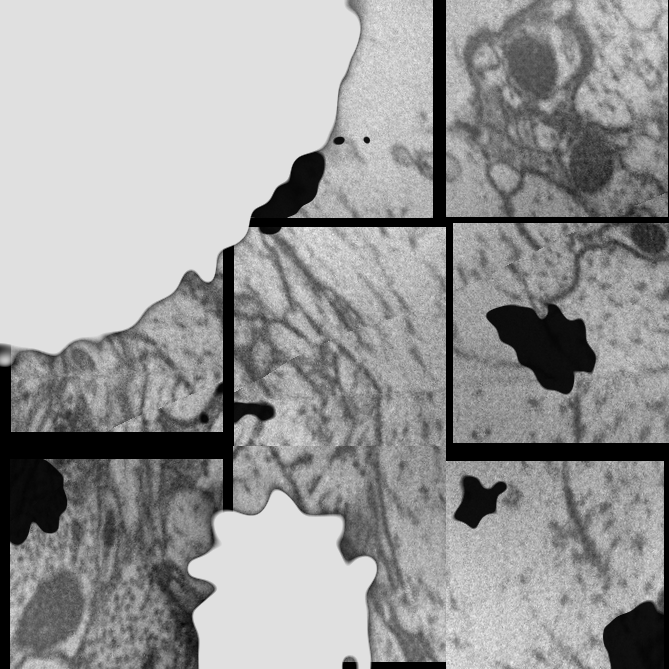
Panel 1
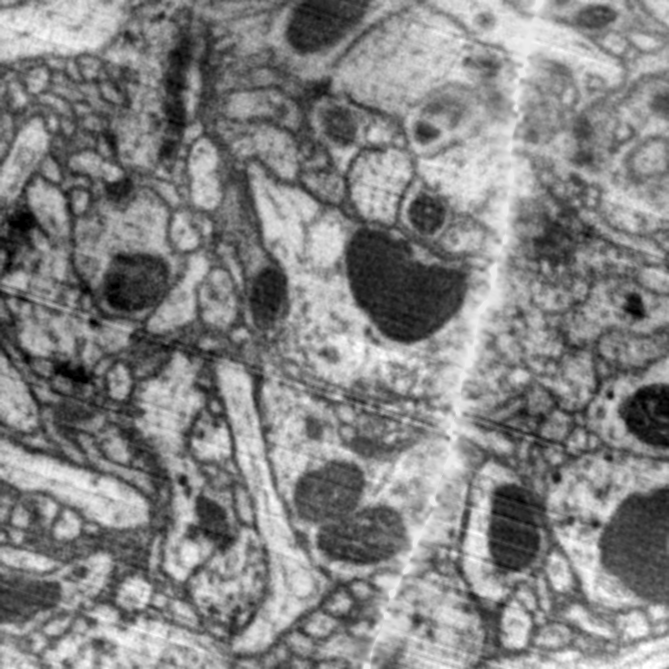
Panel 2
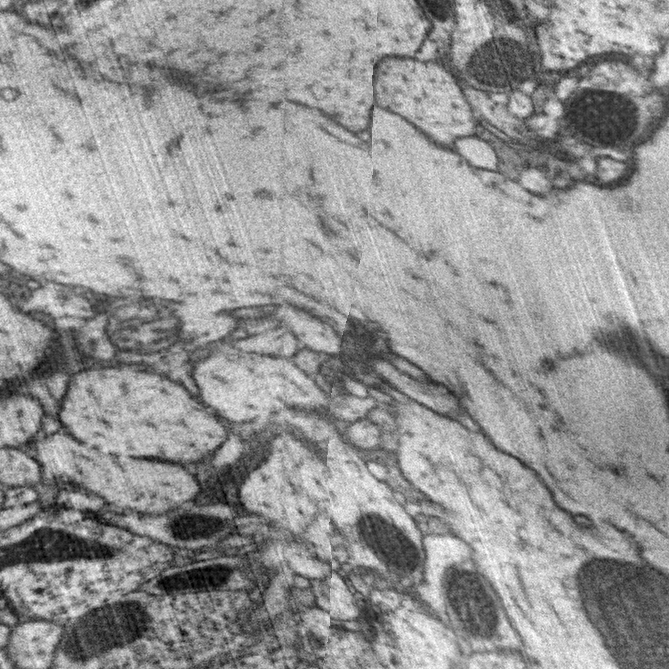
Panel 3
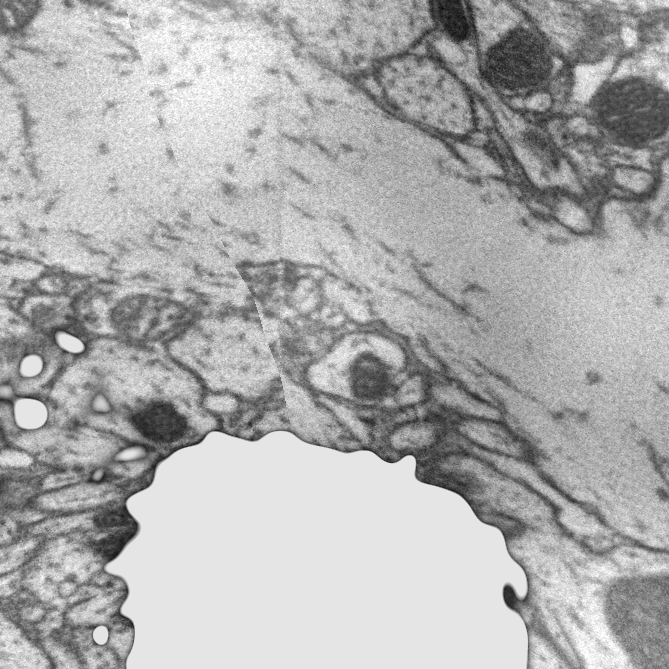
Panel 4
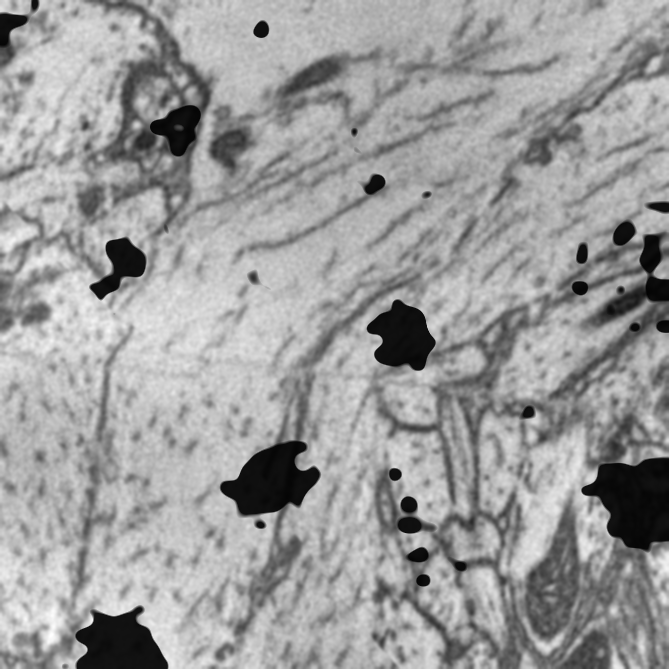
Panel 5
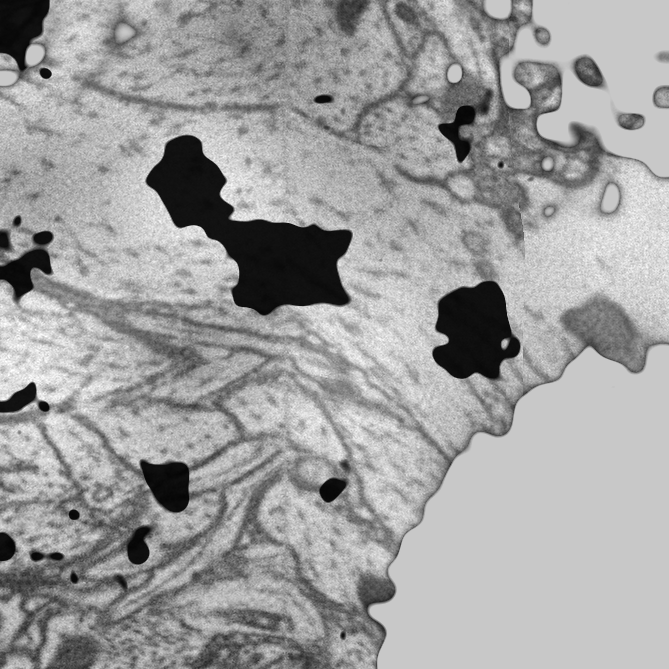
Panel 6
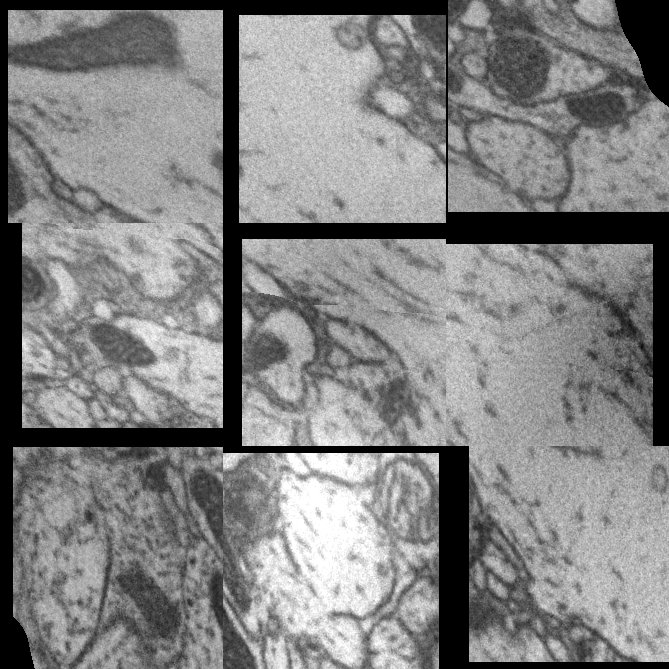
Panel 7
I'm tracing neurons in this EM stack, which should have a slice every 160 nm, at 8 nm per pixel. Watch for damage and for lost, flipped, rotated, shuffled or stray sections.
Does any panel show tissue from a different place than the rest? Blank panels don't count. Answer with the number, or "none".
2

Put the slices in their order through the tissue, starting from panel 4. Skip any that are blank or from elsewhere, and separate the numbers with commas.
4, 7, 3, 1, 6, 5

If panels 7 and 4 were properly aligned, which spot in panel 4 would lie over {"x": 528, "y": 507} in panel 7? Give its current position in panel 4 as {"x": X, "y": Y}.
{"x": 98, "y": 245}

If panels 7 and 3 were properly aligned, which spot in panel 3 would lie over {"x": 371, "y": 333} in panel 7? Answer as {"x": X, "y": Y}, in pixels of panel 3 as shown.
{"x": 332, "y": 317}

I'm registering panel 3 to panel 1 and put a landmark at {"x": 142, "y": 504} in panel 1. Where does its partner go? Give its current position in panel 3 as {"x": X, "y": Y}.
{"x": 193, "y": 548}

